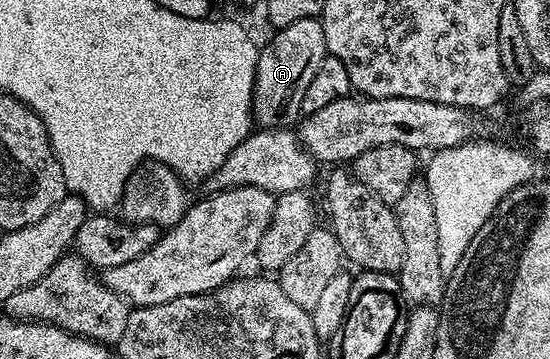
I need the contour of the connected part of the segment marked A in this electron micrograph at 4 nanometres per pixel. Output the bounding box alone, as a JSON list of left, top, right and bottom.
[253,18,327,129]

